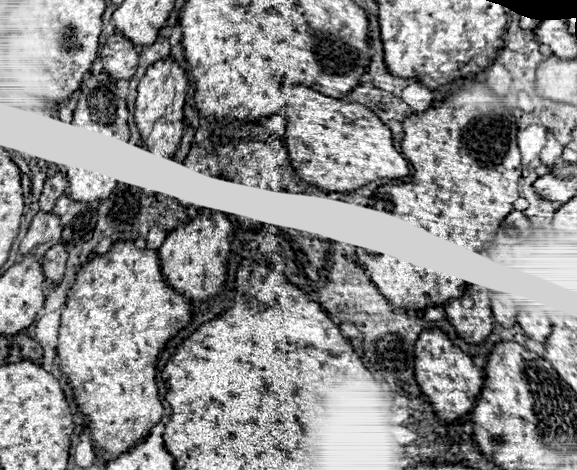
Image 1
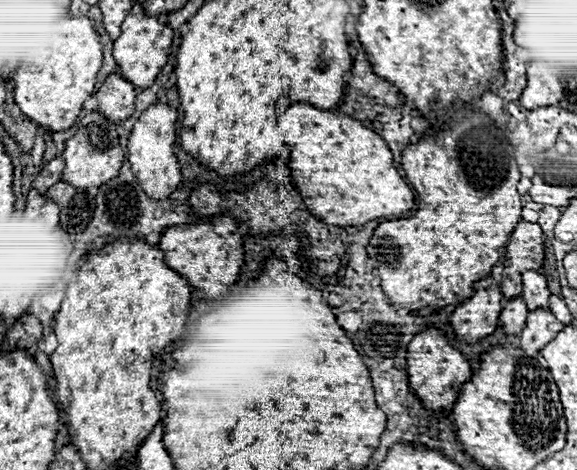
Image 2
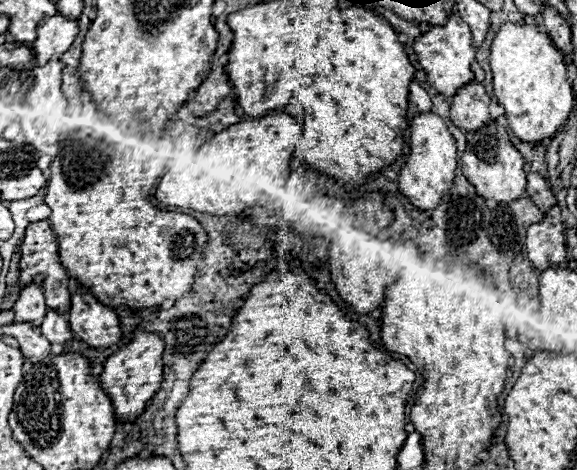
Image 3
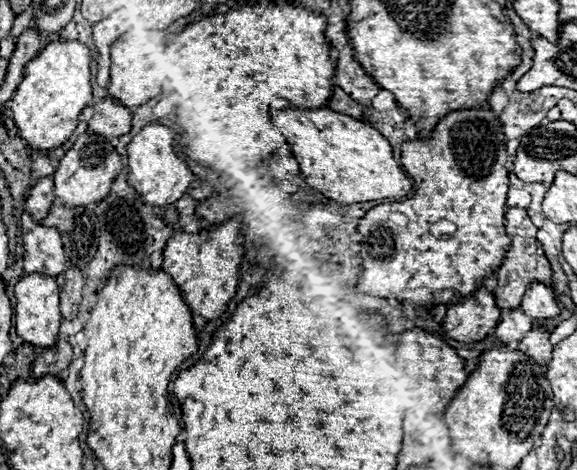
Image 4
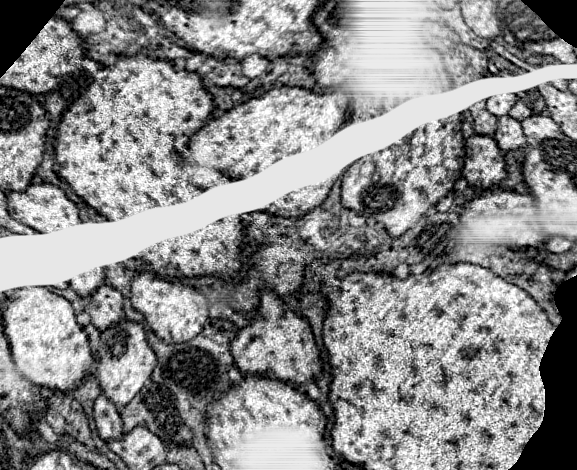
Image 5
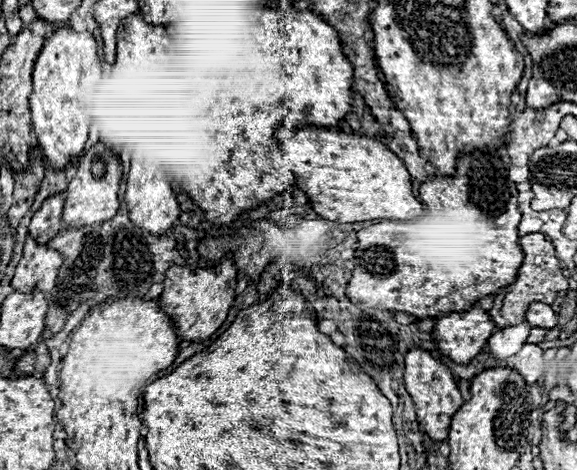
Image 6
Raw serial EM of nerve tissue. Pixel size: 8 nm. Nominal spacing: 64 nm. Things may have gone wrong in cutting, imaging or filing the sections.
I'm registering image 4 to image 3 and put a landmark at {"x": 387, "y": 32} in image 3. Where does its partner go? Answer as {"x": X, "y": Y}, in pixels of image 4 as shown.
{"x": 178, "y": 37}

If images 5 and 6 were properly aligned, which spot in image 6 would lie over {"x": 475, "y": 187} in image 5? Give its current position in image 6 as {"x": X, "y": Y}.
{"x": 438, "y": 337}

